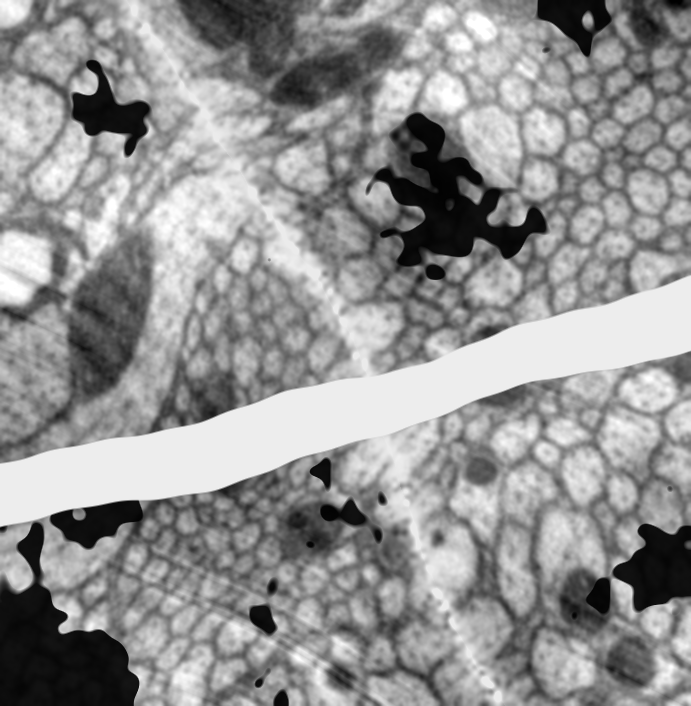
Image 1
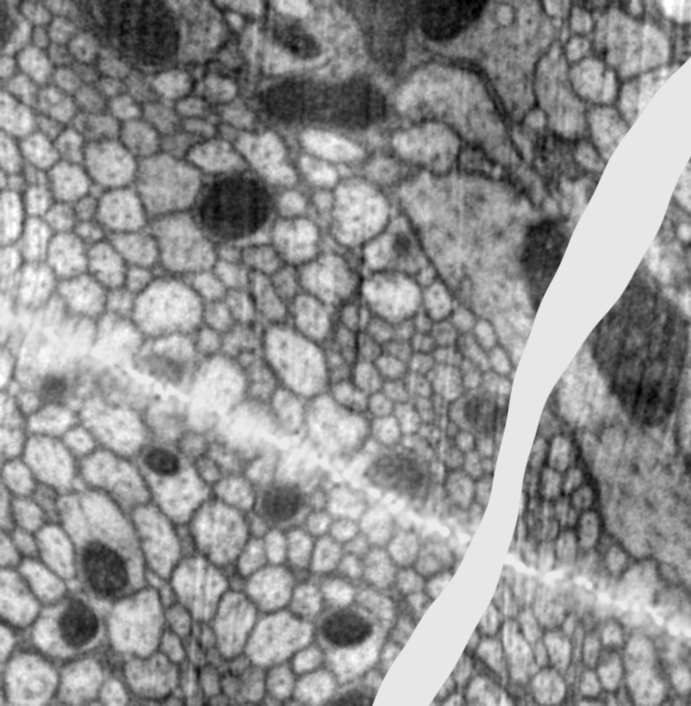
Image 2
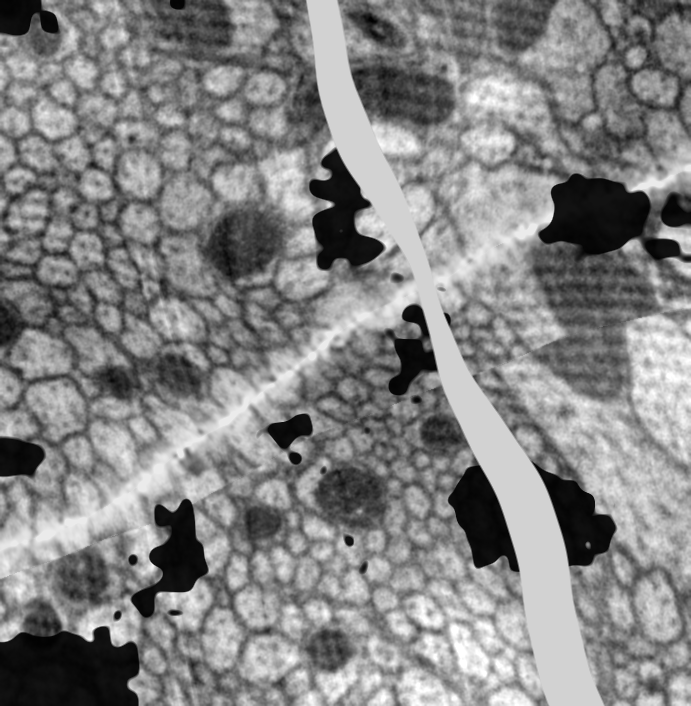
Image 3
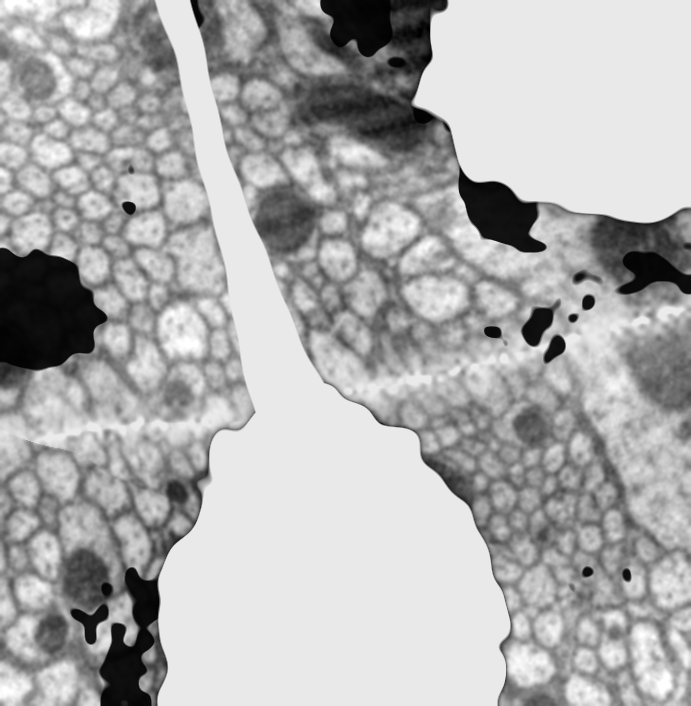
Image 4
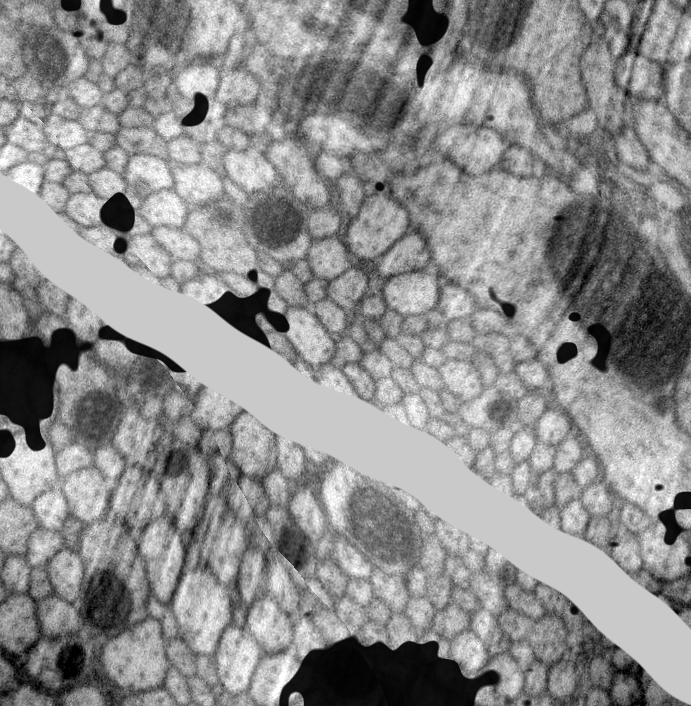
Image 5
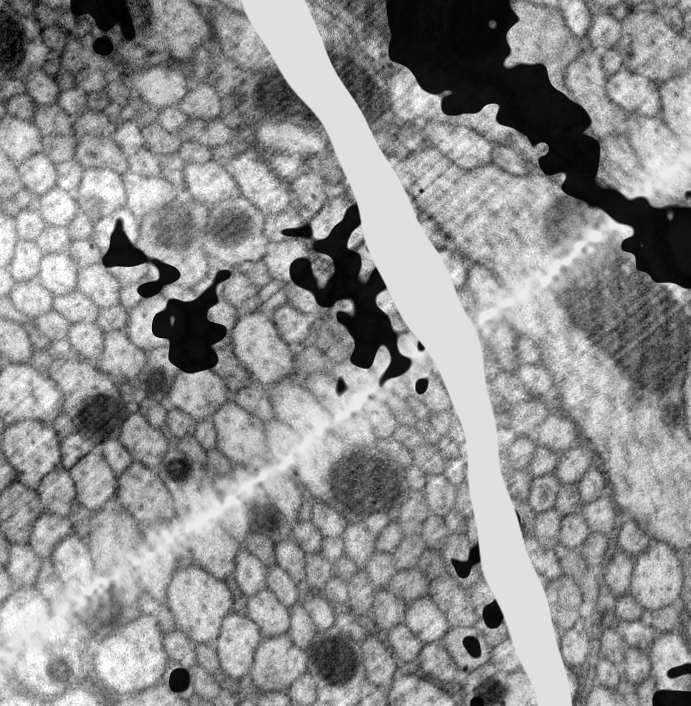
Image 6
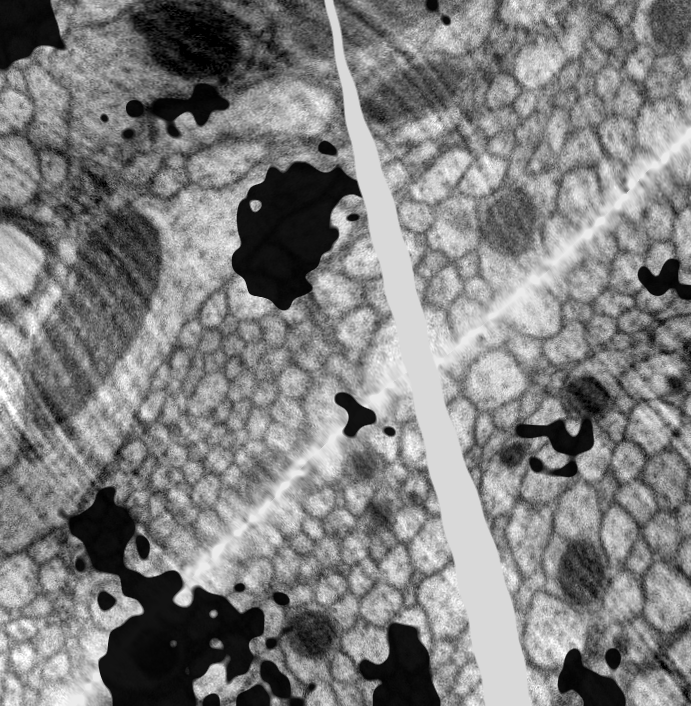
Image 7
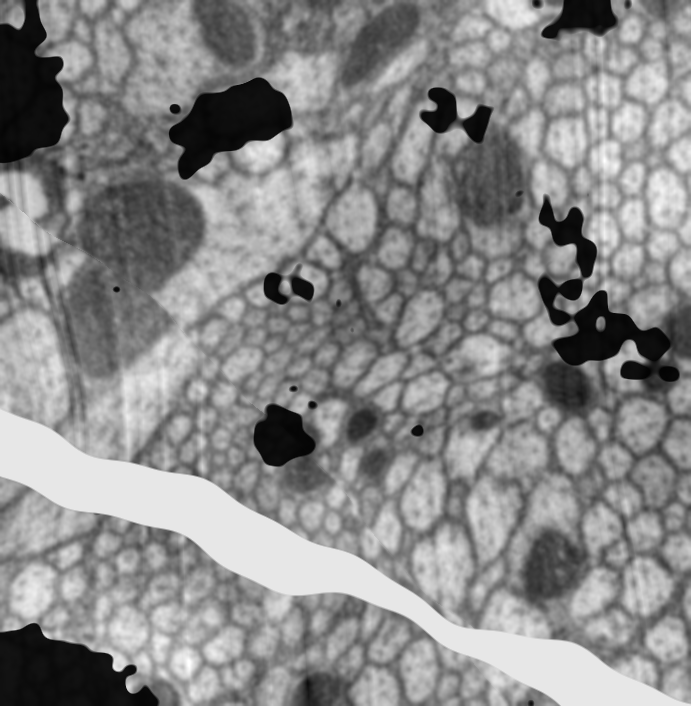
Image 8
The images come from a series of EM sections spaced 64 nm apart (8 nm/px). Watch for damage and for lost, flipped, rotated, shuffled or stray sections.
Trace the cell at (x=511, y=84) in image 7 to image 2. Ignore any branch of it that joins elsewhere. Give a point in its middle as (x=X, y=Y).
(x=215, y=89)

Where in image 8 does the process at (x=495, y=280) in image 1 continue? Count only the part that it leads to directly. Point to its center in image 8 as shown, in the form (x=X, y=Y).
(x=512, y=298)

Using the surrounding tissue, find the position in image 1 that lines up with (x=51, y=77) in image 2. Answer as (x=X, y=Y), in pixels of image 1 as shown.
(x=593, y=64)

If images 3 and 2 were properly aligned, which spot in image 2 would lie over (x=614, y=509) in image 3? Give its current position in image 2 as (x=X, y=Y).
(x=624, y=512)

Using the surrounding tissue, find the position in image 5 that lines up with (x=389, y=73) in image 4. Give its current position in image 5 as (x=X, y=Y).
(x=377, y=50)

